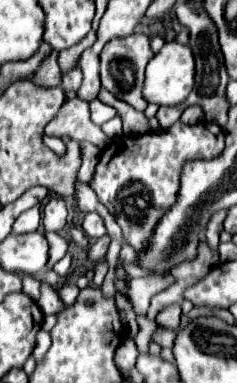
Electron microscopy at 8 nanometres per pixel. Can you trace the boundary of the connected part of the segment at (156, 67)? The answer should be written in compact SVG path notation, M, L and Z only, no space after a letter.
M165 42L145 72L145 98L159 106L175 106L187 100L193 90L195 62L189 46Z

